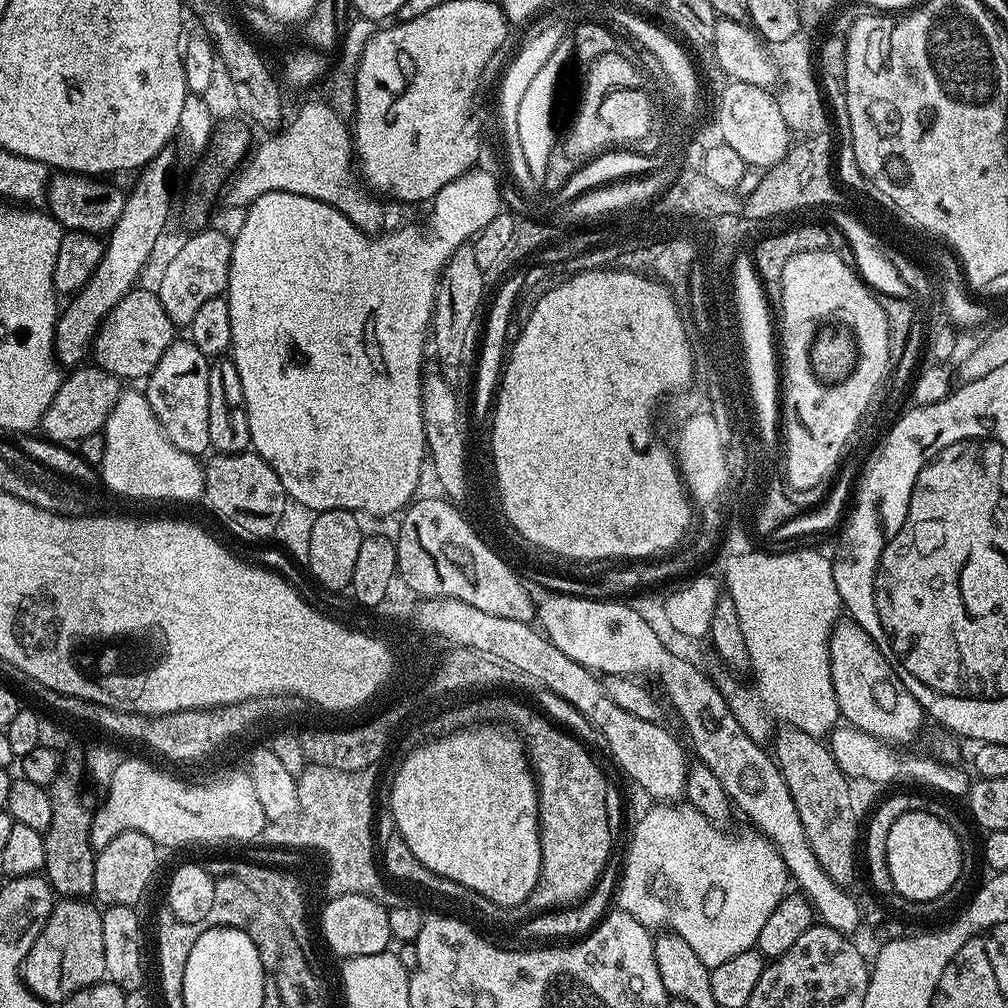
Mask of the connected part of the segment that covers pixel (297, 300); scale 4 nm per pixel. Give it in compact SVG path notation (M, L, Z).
M476 166L473 167L471 172L464 172L458 178L454 178L454 182L442 186L442 190L438 190L438 194L431 201L430 207L432 207L432 213L429 214L428 221L426 221L425 224L408 224L401 232L385 231L383 234L369 234L358 226L354 226L354 222L350 222L350 218L348 218L346 214L338 211L334 206L323 204L314 198L303 196L302 194L271 192L270 194L262 194L262 198L258 198L253 204L248 205L246 211L243 213L243 216L245 215L244 221L241 222L240 229L237 230L236 234L234 233L232 253L229 258L229 280L226 291L226 299L230 306L230 336L232 338L230 359L232 359L234 366L238 370L238 378L242 378L242 394L246 394L246 410L250 418L250 438L252 439L251 447L272 467L274 474L278 474L278 478L282 478L282 486L287 490L289 497L291 497L295 503L297 500L304 508L312 508L311 511L313 513L334 510L335 508L345 508L348 512L355 512L357 514L369 512L370 515L376 516L376 518L391 517L393 514L407 509L410 501L417 495L417 493L415 494L416 488L419 489L421 487L422 473L426 468L424 419L422 418L422 390L424 389L424 377L426 375L426 367L424 368L424 344L426 348L430 340L432 313L436 307L436 290L440 283L440 277L444 271L444 267L450 256L454 254L454 250L458 250L463 244L469 243L469 241L482 231L486 226L486 222L490 222L490 218L494 218L501 212L500 184L490 173L483 172L480 166Z

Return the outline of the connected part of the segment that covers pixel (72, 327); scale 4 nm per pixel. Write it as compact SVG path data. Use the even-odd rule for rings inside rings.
M172 146L161 149L160 153L139 169L130 191L124 197L124 206L118 222L112 227L112 231L107 233L106 243L104 244L104 253L98 262L98 266L93 270L92 276L87 284L79 289L71 297L68 305L63 305L56 321L56 358L61 365L80 364L84 359L89 359L92 341L96 338L96 331L99 330L105 318L122 302L122 298L127 292L131 292L137 287L140 275L144 272L144 267L148 264L148 259L152 256L152 251L156 248L156 243L160 240L160 235L164 232L164 227L168 224L168 215L172 212L172 184L168 179L172 176L172 167L176 164L176 152Z

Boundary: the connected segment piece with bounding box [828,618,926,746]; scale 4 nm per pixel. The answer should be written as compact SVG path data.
M841 618L833 624L832 633L828 639L828 657L830 658L830 678L834 682L834 698L840 707L841 717L849 725L865 731L866 734L876 736L881 741L895 742L900 746L904 746L907 740L912 740L919 734L920 727L923 726L924 720L926 721L924 708L917 702L916 696L910 694L906 686L902 686L902 678L898 678L890 662L886 662L874 638L870 638L870 634L866 634L866 630L862 630L862 626L858 626L855 620Z

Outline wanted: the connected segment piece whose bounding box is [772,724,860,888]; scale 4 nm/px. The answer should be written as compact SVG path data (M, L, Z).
M781 725L773 735L772 753L783 776L783 780L790 790L794 806L798 807L799 818L806 830L807 840L811 844L814 856L818 858L819 865L825 870L828 877L840 887L850 885L856 874L856 860L858 864L858 843L860 840L860 825L854 808L851 781L845 776L841 768L837 766L829 747L821 740L805 731L798 730L792 725Z

